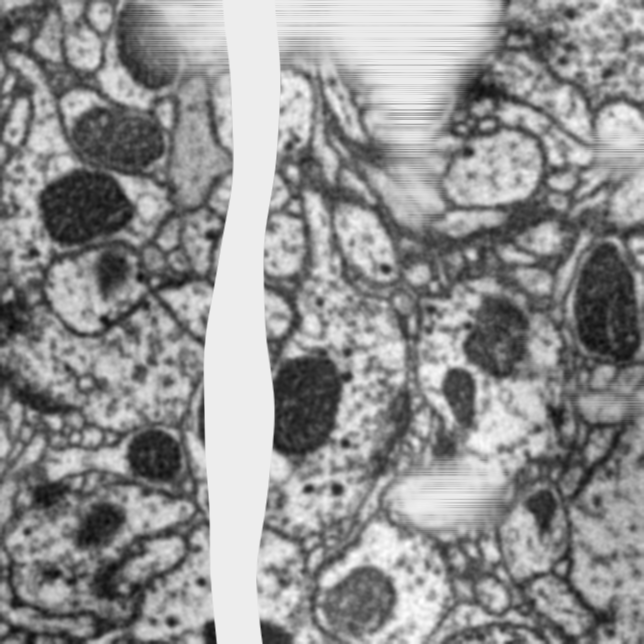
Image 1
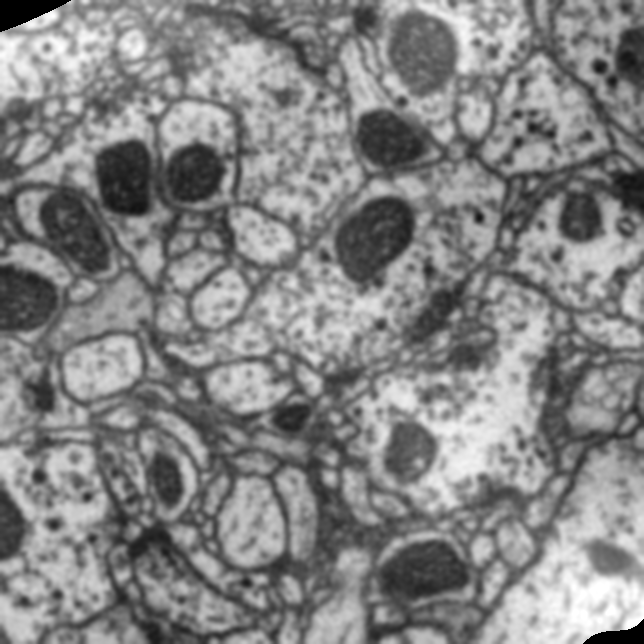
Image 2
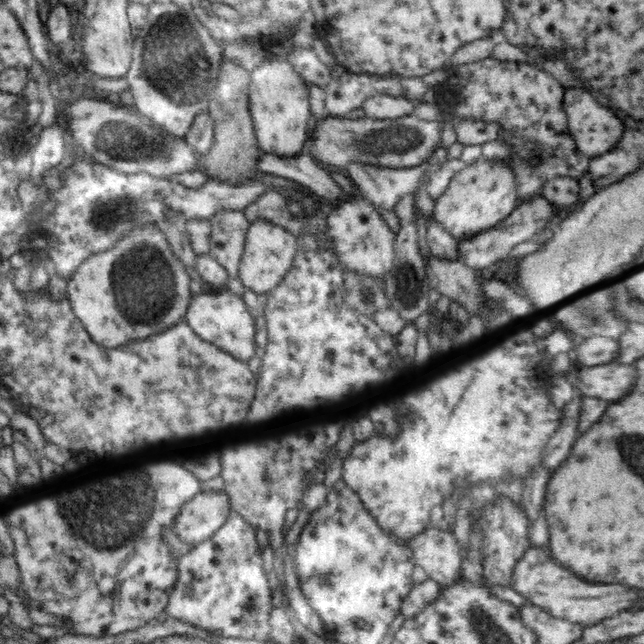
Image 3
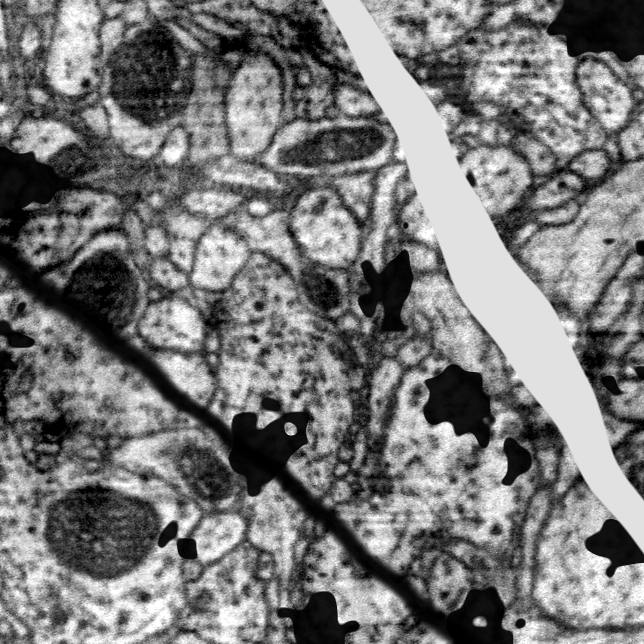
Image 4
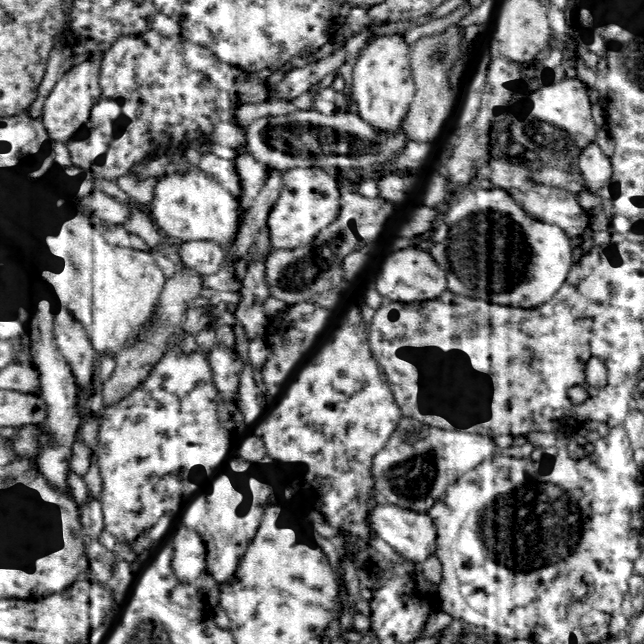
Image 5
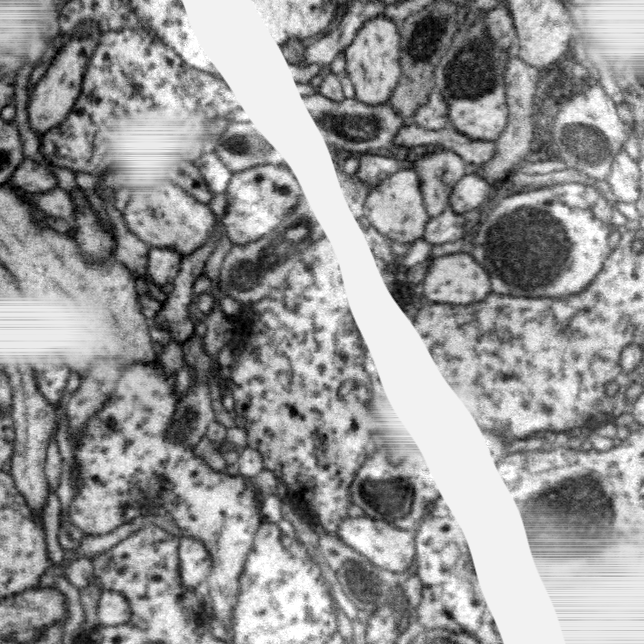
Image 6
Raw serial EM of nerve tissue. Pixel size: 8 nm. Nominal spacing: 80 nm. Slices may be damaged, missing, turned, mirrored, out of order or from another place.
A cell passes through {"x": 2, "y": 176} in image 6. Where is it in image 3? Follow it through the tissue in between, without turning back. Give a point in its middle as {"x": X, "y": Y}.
{"x": 634, "y": 147}

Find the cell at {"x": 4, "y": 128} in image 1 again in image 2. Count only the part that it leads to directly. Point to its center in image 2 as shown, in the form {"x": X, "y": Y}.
{"x": 37, "y": 146}

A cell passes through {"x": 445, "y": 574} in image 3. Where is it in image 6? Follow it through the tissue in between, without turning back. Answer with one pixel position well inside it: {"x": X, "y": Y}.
{"x": 194, "y": 558}

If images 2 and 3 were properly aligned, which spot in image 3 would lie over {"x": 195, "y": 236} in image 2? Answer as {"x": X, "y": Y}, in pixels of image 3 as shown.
{"x": 200, "y": 263}

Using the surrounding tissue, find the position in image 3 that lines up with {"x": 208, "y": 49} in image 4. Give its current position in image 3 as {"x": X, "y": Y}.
{"x": 229, "y": 40}

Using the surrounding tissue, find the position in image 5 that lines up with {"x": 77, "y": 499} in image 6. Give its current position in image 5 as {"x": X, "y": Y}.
{"x": 106, "y": 499}

